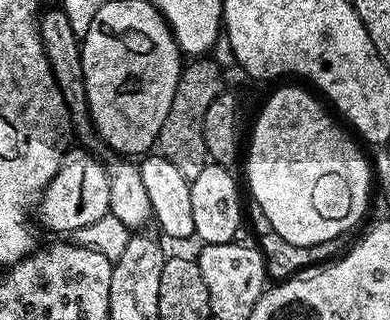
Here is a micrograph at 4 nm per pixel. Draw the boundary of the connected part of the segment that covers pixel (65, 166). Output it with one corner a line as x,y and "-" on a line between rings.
69,148
58,167
58,175
50,179
44,194
38,202
38,221
49,229
52,235
70,235
98,219
109,216
110,183
104,170
104,162
99,156
91,157
84,149

